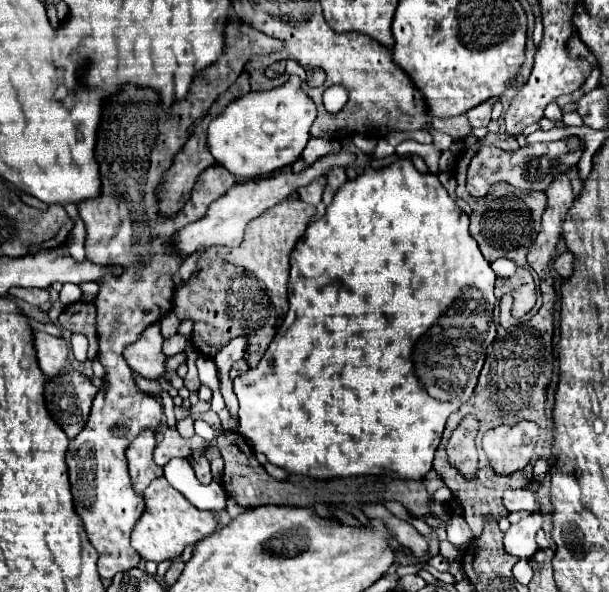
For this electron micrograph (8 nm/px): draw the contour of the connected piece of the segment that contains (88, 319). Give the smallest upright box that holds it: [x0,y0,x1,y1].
[62,303,98,359]

